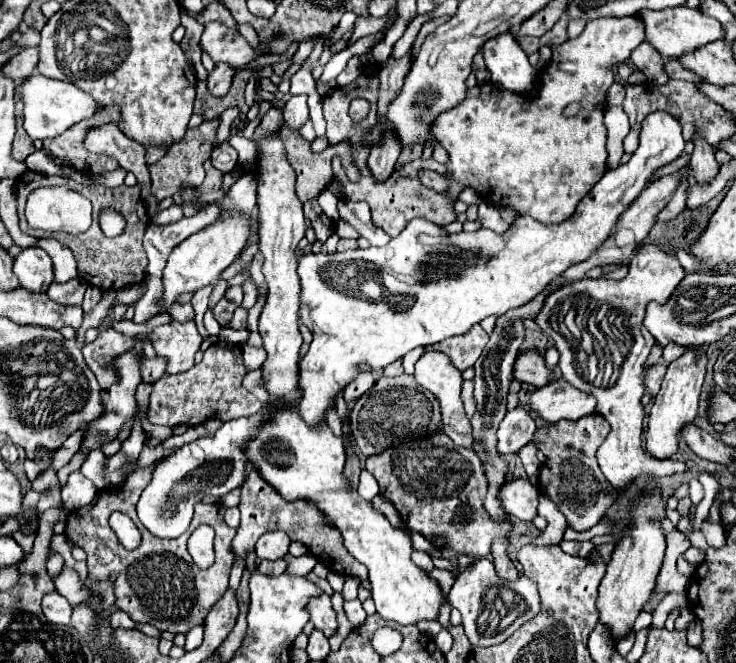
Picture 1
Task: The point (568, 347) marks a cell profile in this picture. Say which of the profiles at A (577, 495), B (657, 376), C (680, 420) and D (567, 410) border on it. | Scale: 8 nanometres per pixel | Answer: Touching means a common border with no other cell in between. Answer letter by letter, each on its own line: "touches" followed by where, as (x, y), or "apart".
A: touches (597, 458)
B: touches (643, 379)
C: touches (662, 459)
D: touches (583, 390)

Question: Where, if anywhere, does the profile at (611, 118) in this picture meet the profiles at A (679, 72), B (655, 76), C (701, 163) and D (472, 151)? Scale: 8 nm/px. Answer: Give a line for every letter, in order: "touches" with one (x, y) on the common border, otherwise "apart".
A: apart
B: apart
C: apart
D: touches (606, 137)

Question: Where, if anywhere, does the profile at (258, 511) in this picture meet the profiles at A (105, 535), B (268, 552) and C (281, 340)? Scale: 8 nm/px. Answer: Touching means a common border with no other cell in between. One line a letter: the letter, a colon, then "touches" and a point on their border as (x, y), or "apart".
A: touches (231, 544)
B: touches (274, 530)
C: touches (319, 513)

